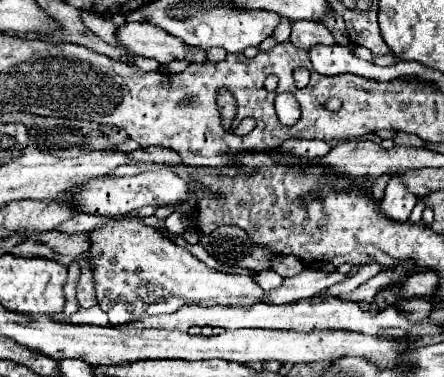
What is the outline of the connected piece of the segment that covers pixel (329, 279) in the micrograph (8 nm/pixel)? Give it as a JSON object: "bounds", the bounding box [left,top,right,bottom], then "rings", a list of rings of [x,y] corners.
{"bounds":[264,269,346,305],"rings":[[[304,269],[300,275],[284,279],[282,287],[278,287],[276,291],[266,293],[268,299],[264,299],[264,301],[274,303],[274,305],[298,303],[302,299],[310,299],[314,295],[320,295],[322,291],[340,283],[342,277],[346,277],[346,275],[340,275],[338,271],[326,273],[322,269]]]}

